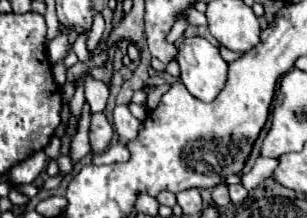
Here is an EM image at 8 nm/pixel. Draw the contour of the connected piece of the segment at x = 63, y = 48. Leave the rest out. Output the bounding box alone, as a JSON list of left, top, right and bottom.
[47,34,73,64]

